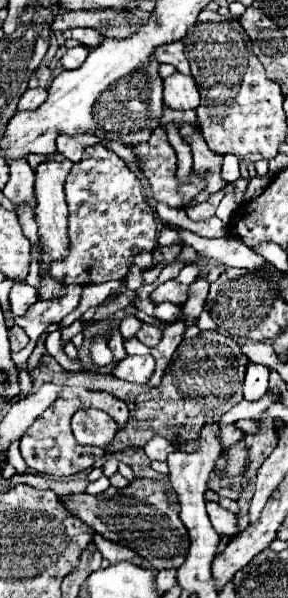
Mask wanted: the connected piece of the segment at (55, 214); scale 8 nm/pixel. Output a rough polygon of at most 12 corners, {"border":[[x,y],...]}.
{"border":[[62,153],[36,169],[36,221],[48,257],[68,253]]}

